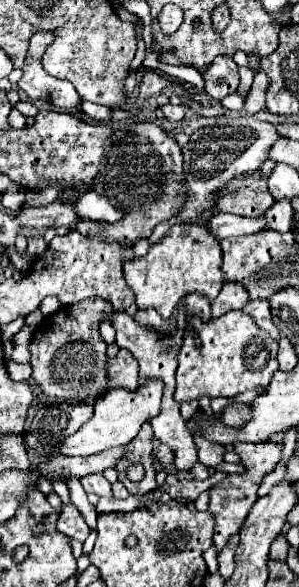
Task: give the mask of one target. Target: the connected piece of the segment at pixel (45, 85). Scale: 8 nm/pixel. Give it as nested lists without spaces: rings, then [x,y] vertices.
[[[37,31],[31,37],[27,59],[23,65],[23,77],[19,79],[19,89],[23,89],[35,101],[49,101],[59,109],[71,111],[81,107],[81,97],[69,81],[55,79],[41,67],[41,57],[45,49],[53,43],[53,31]]]

